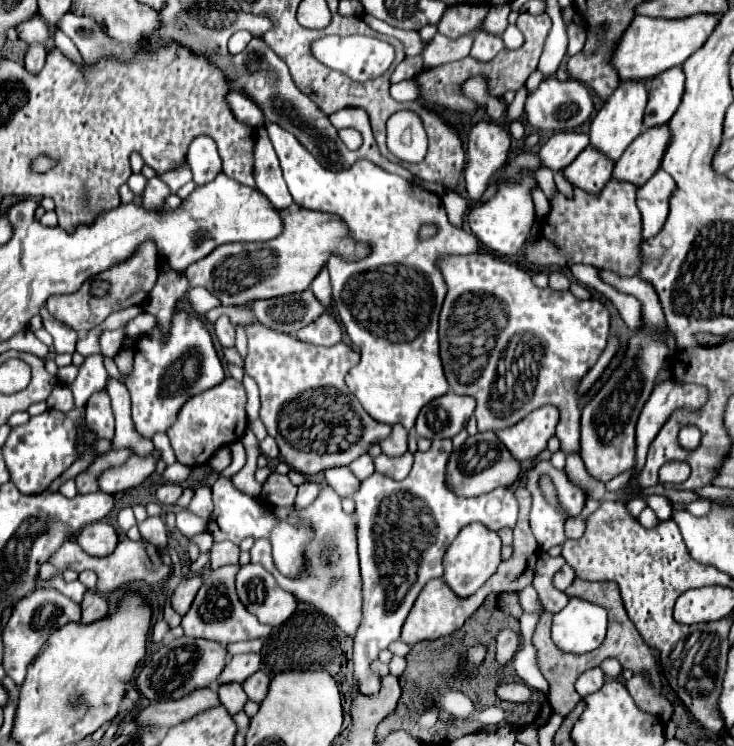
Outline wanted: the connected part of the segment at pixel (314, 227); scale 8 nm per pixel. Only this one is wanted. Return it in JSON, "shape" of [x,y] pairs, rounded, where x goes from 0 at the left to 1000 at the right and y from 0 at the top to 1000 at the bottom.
{"shape":[[[403,273],[381,282],[381,287],[387,290],[390,303],[379,319],[368,324],[297,330],[289,340],[259,357],[259,383],[278,383],[300,399],[305,410],[341,408],[354,399],[376,399],[420,389],[452,340],[474,351],[493,349],[504,340],[504,327],[482,322],[471,298],[458,287],[417,282]]]}

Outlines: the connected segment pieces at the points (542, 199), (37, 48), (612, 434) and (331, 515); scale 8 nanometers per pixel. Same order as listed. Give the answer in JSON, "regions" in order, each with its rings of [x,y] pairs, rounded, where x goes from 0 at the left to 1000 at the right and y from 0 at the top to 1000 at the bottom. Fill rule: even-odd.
{"regions":[[[[730,249],[728,255],[725,255],[725,268],[728,268],[728,279],[730,279],[730,290],[733,290],[733,295],[738,295],[744,287],[747,287],[747,282],[749,282],[749,273],[747,273],[747,265],[744,265],[744,260]]],[[[54,59],[38,62],[35,78],[33,78],[35,94],[38,94],[41,99],[54,99],[54,94],[60,91],[60,83],[63,83],[63,64],[54,62]]],[[[817,365],[820,375],[834,381],[837,386],[847,386],[847,391],[861,394],[875,408],[875,437],[856,456],[850,480],[845,491],[831,501],[826,515],[815,523],[815,528],[796,544],[793,550],[793,587],[790,587],[790,609],[796,606],[796,622],[804,638],[812,643],[831,643],[834,638],[864,625],[866,609],[866,563],[880,542],[891,512],[899,496],[907,491],[916,469],[907,458],[907,426],[896,394],[886,378],[877,378],[872,370],[864,373],[842,373],[839,367]]],[[[450,651],[439,654],[436,665],[420,681],[406,681],[406,678],[379,681],[379,692],[392,694],[395,700],[406,700],[406,697],[428,700],[431,718],[428,718],[428,727],[422,727],[420,732],[420,751],[422,751],[420,767],[409,777],[392,777],[390,772],[379,769],[368,745],[368,729],[362,724],[346,727],[341,737],[341,748],[343,748],[341,753],[360,759],[365,767],[371,767],[379,786],[384,786],[387,791],[395,791],[406,804],[428,810],[433,818],[439,818],[439,823],[450,826],[474,855],[482,855],[493,834],[493,775],[490,775],[488,740],[482,727],[482,692],[466,684],[463,665]],[[455,772],[463,775],[460,786],[450,786],[450,777]]]]}

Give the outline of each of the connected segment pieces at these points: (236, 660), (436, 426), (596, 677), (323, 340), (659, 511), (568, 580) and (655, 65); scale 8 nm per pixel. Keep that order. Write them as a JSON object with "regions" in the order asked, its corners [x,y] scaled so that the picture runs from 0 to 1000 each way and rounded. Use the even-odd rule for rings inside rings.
{"regions":[[[[338,874],[338,877],[322,877],[308,890],[308,898],[300,903],[297,914],[332,914],[338,906],[354,898],[357,877]]],[[[610,525],[583,539],[567,563],[567,579],[575,587],[619,587],[646,555],[649,536]]],[[[811,894],[793,902],[793,906],[785,912],[785,928],[796,936],[801,930],[809,930],[820,922],[820,917],[826,914],[826,906],[817,894]]],[[[441,416],[441,421],[436,421],[425,434],[406,442],[401,450],[406,456],[422,458],[422,461],[455,464],[455,461],[460,461],[466,456],[466,440],[463,440],[460,429],[447,416]]],[[[883,665],[883,668],[877,668],[877,670],[883,673],[883,678],[894,686],[894,692],[896,692],[899,697],[916,694],[916,676],[913,676],[910,668],[905,668],[905,665]]],[[[768,756],[768,761],[766,761],[763,767],[757,767],[757,772],[755,772],[755,786],[757,786],[760,791],[771,791],[771,788],[782,780],[782,775],[785,775],[782,761],[774,759],[774,756]]],[[[946,19],[940,24],[924,27],[866,21],[834,75],[837,91],[842,94],[847,107],[891,105],[916,88],[926,88],[929,83],[935,83],[935,78],[940,78],[940,72],[956,64],[962,51],[967,51],[967,46],[973,43],[973,35],[978,35],[978,27],[978,19]]]]}

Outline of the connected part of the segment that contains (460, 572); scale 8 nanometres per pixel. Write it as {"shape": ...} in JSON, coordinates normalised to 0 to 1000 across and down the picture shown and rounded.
{"shape":[[[646,700],[635,705],[624,721],[608,737],[608,759],[605,759],[605,780],[629,802],[646,796],[681,759],[684,753],[684,724],[678,713],[665,710],[659,702]]]}

